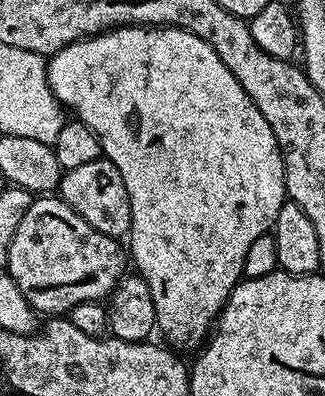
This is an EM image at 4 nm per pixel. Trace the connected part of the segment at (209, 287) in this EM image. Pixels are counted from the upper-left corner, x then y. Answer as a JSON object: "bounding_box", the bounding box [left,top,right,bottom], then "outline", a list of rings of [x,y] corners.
{"bounding_box":[47,26,287,353],"outline":[[[126,26],[123,28],[110,28],[107,32],[102,32],[96,36],[68,44],[63,50],[59,50],[55,55],[48,57],[47,67],[49,70],[49,85],[55,94],[55,98],[66,109],[74,108],[74,110],[77,111],[74,112],[76,119],[82,120],[99,138],[104,159],[110,160],[119,170],[119,174],[123,174],[123,186],[127,186],[127,198],[131,202],[131,226],[129,227],[129,235],[127,237],[127,252],[131,257],[132,267],[134,264],[134,266],[137,267],[134,269],[145,279],[147,286],[151,286],[151,298],[155,302],[155,314],[157,315],[157,328],[159,332],[162,332],[162,334],[170,340],[168,343],[172,345],[174,349],[182,348],[182,350],[177,349],[182,353],[189,351],[192,353],[194,350],[200,349],[202,345],[206,343],[207,337],[210,335],[217,317],[221,315],[221,310],[224,308],[225,303],[229,301],[229,295],[233,292],[234,286],[240,284],[243,279],[243,258],[247,258],[247,250],[251,247],[251,242],[255,242],[255,238],[266,235],[266,233],[272,229],[273,223],[279,218],[279,210],[287,203],[285,163],[283,162],[280,152],[277,150],[275,134],[270,132],[267,126],[267,118],[263,118],[263,114],[259,114],[259,110],[255,106],[253,99],[246,94],[243,90],[243,86],[239,86],[235,74],[231,74],[231,70],[227,70],[227,66],[223,66],[223,58],[219,58],[219,54],[215,54],[215,50],[210,44],[203,42],[203,38],[199,38],[195,34],[185,32],[182,28],[170,28],[168,26]]]}

